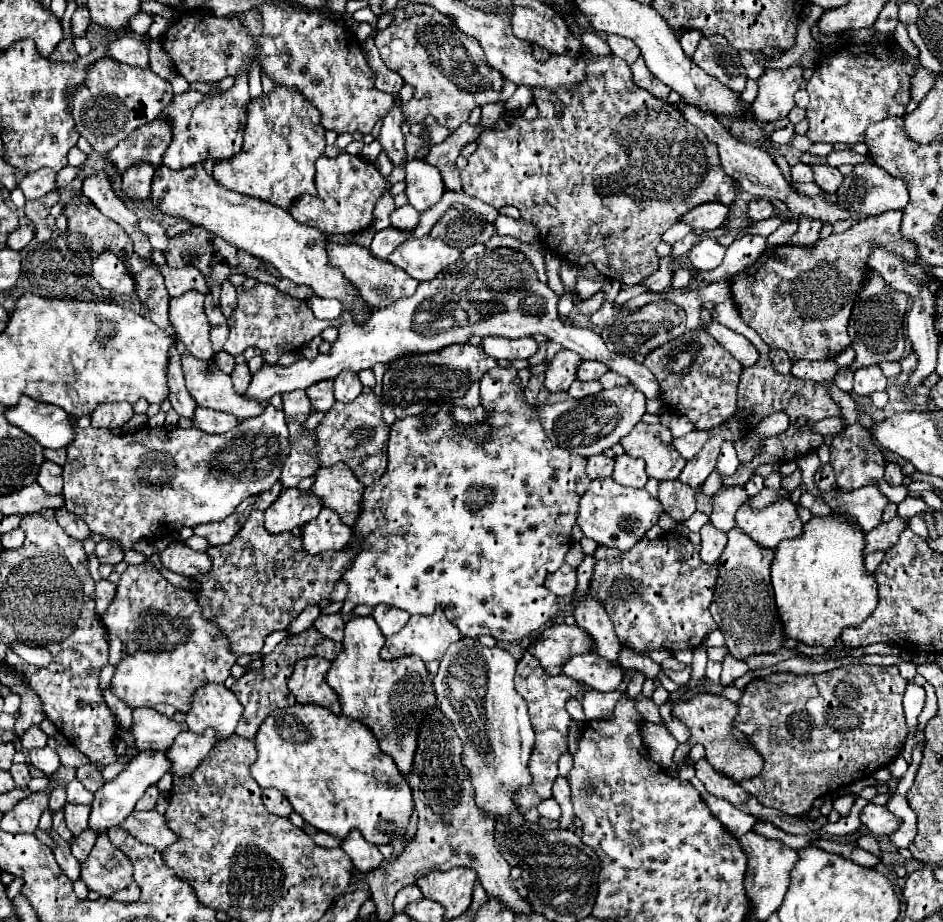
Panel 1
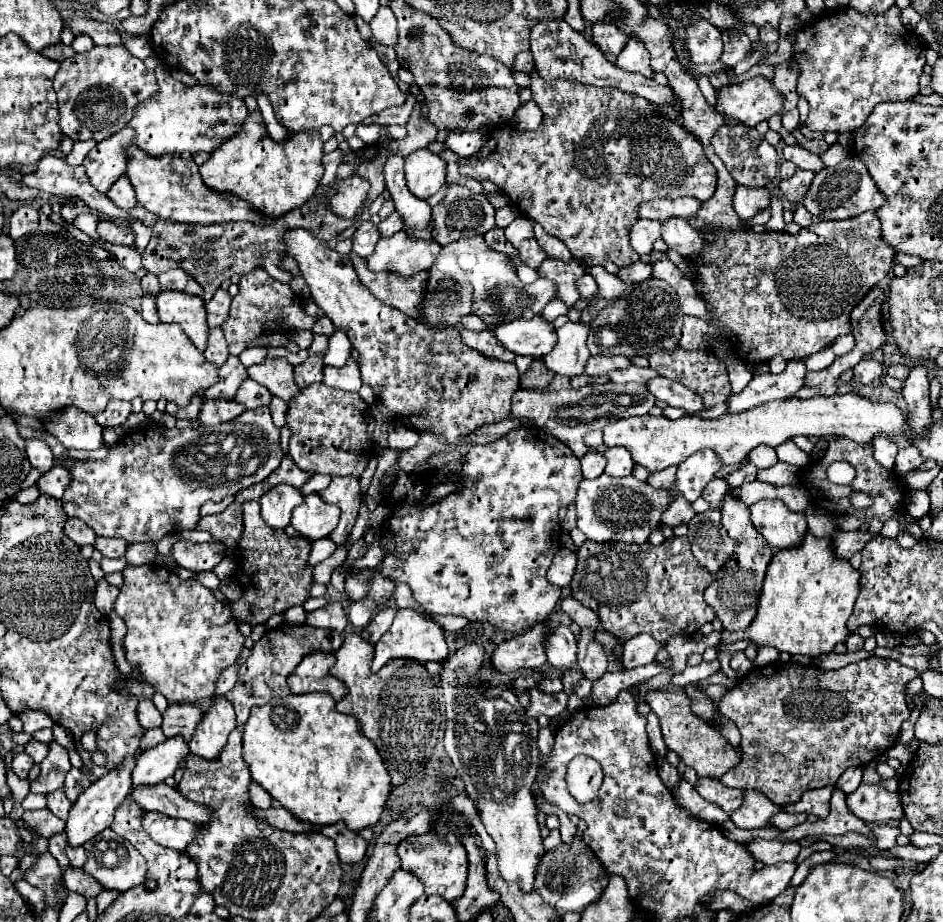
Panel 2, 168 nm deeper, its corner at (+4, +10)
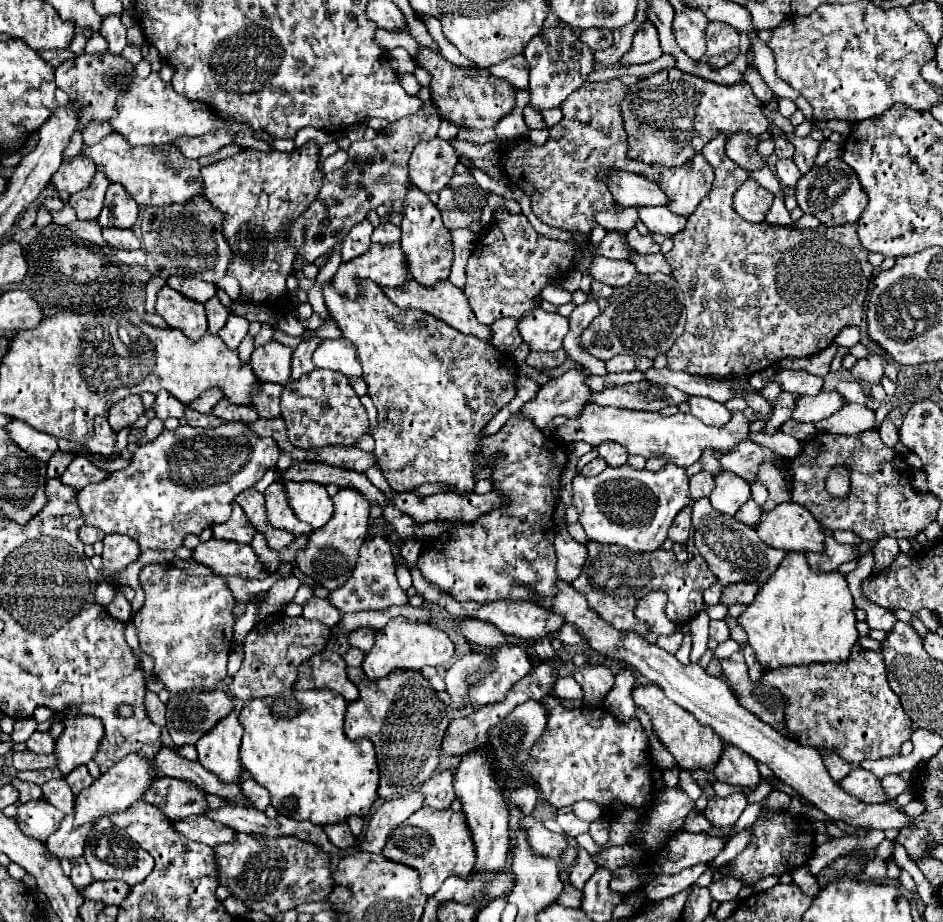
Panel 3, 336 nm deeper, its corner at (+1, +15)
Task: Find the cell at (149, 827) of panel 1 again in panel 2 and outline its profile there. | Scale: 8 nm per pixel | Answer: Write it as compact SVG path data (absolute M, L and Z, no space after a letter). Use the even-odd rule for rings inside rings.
M145 812L143 814L143 830L161 846L183 852L185 846L195 838L197 826L189 820L171 818L161 812Z

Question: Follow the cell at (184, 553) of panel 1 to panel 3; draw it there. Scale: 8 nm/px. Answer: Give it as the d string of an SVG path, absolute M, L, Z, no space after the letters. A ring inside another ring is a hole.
M210 539L194 549L194 559L218 575L242 579L266 579L268 571L254 549L244 543Z

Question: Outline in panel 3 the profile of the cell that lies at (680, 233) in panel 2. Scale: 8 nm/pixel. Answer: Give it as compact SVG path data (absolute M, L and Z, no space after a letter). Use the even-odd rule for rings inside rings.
M636 207L640 221L650 229L650 233L662 233L666 237L674 237L686 225L684 217L676 217L666 207Z

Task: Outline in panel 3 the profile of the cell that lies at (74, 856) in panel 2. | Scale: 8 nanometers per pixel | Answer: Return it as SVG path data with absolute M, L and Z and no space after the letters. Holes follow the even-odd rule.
M78 857L76 861L72 861L72 875L70 875L72 885L80 891L84 887L88 887L92 883L92 875L88 873L88 865L84 861L84 857Z

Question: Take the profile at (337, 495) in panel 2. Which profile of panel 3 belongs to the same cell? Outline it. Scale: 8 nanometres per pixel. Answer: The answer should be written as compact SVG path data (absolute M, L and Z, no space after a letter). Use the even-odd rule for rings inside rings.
M340 489L332 497L332 501L334 501L332 519L322 529L314 529L308 535L306 547L296 553L298 569L304 575L316 579L328 591L338 589L352 575L352 569L358 563L358 549L362 547L368 535L368 517L370 517L368 501L364 501L360 493L352 493L352 489Z

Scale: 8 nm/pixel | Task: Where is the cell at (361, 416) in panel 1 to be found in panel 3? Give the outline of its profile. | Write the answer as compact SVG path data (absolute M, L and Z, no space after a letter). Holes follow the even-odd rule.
M314 369L312 373L290 381L280 397L282 419L286 421L290 441L300 449L324 445L354 445L368 431L368 415L358 395L342 373L332 369Z

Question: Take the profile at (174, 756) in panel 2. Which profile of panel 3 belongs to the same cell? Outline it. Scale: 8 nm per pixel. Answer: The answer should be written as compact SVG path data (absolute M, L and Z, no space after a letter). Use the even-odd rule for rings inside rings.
M124 757L114 767L110 767L106 773L102 773L88 789L82 789L74 801L74 809L76 809L74 827L80 827L84 823L96 823L98 819L122 813L134 801L138 801L140 793L144 793L144 789L148 789L150 781L154 781L156 777L150 761L152 759L146 759L146 757Z

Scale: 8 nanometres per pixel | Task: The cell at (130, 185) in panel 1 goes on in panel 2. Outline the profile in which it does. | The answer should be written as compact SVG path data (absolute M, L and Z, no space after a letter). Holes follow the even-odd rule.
M125 174L111 186L107 196L123 210L131 210L137 204L135 192L133 192L133 184L131 184L131 180Z

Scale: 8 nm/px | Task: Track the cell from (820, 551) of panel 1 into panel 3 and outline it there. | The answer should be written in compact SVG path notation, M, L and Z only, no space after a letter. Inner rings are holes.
M788 553L780 569L760 587L756 599L738 617L738 623L748 635L748 645L754 649L758 663L764 669L778 669L784 665L812 665L812 663L846 663L850 649L858 641L854 601L842 573L812 573L802 553Z

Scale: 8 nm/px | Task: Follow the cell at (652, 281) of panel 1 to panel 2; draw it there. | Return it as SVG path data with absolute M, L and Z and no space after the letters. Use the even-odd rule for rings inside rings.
M635 262L629 268L621 268L619 276L623 282L641 282L651 278L651 264L643 264L643 262Z

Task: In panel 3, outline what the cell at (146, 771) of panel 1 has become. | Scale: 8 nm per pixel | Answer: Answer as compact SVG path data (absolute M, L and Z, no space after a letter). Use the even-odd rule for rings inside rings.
M64 817L62 825L58 827L56 833L52 833L48 837L48 841L44 843L46 845L46 851L48 855L56 857L56 859L76 859L76 857L82 857L82 851L84 851L84 841L90 833L94 825L82 825L80 829L74 829L72 825L72 817Z

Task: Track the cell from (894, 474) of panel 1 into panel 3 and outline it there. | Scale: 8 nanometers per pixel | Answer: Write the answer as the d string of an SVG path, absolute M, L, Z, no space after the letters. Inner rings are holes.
M884 419L884 421L878 425L876 431L880 433L880 439L882 439L888 447L896 445L896 441L898 441L898 429L896 429L896 425L894 425L890 419Z

